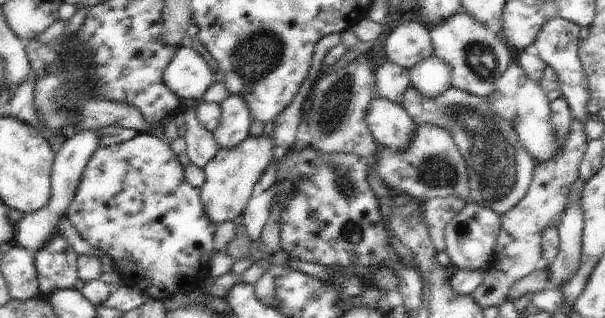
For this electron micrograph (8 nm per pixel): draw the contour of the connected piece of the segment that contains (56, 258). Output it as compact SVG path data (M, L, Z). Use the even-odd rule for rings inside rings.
M58 229L48 245L36 253L36 261L42 283L40 295L44 299L54 291L70 291L78 279L78 255L72 251L72 247L66 243Z

